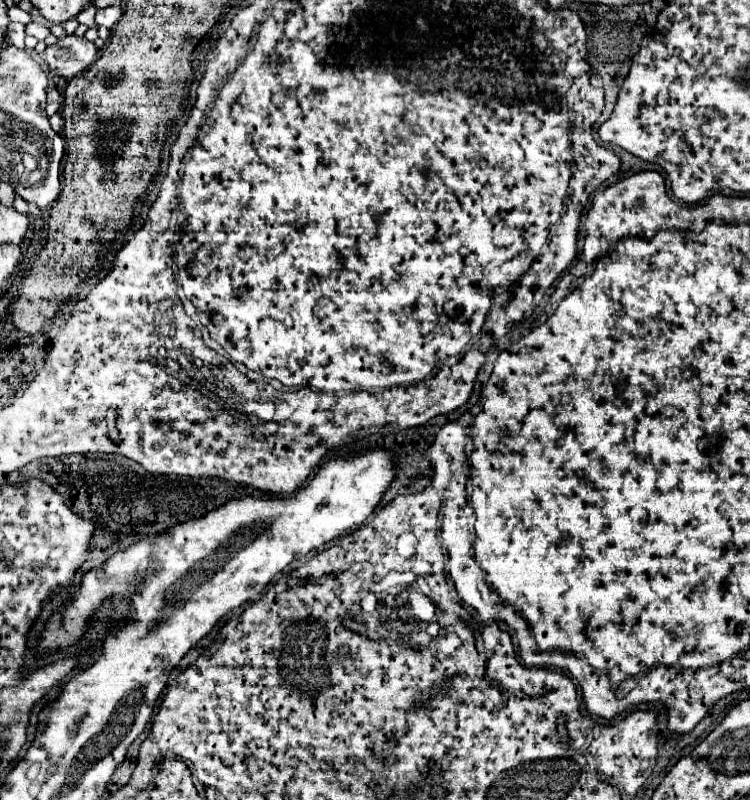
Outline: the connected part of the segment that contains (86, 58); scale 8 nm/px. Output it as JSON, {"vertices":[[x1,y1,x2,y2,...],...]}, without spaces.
{"vertices":[[66,36,58,40,56,46,46,48,46,62,58,76,74,78,94,62,96,54,98,50,94,42,78,36]]}

